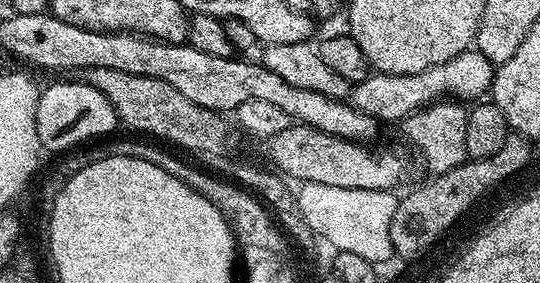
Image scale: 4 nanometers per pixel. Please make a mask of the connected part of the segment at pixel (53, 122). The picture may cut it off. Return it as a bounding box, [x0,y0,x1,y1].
[35,78,119,154]

